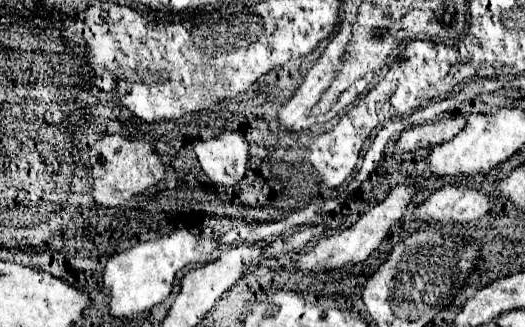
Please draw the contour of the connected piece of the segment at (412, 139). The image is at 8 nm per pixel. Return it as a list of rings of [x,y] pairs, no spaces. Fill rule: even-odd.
[[[448,119],[444,121],[426,123],[406,130],[400,140],[396,142],[402,150],[415,150],[417,148],[433,149],[446,140],[453,138],[466,126],[466,119]]]

